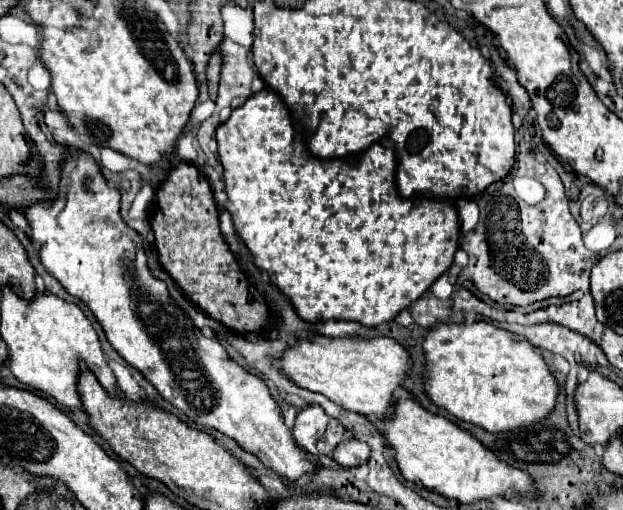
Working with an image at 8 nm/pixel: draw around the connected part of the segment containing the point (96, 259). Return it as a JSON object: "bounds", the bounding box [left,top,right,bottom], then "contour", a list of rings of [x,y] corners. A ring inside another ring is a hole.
{"bounds":[24,151,316,481],"contour":[[[68,151],[60,181],[60,197],[56,201],[44,201],[28,207],[24,215],[32,229],[32,239],[40,243],[40,261],[46,271],[94,313],[110,345],[126,363],[136,367],[156,387],[162,399],[186,413],[186,417],[194,423],[212,427],[234,439],[244,451],[256,455],[268,469],[276,471],[286,481],[298,481],[304,475],[312,477],[316,473],[316,465],[308,459],[306,451],[294,443],[266,383],[234,363],[216,339],[204,337],[194,327],[192,319],[170,299],[166,285],[152,277],[140,235],[120,217],[120,191],[108,187],[100,167],[88,153]]]}

